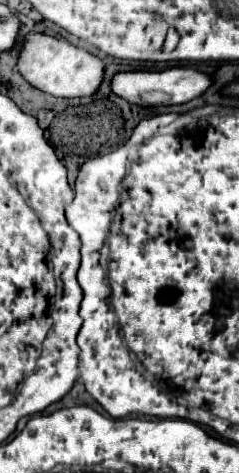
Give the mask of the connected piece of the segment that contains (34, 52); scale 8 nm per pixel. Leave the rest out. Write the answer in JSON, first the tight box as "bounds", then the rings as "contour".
{"bounds":[17,32,105,98],"contour":[[[29,32],[23,40],[17,68],[31,86],[35,86],[51,96],[75,98],[75,96],[91,96],[97,92],[101,78],[103,78],[105,62],[101,62],[97,56],[89,54],[87,50],[69,44],[63,38],[47,36],[41,32]]]}

